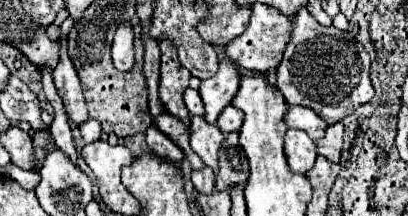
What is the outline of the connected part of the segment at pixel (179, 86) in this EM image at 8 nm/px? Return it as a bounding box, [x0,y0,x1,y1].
[160,39,190,125]

